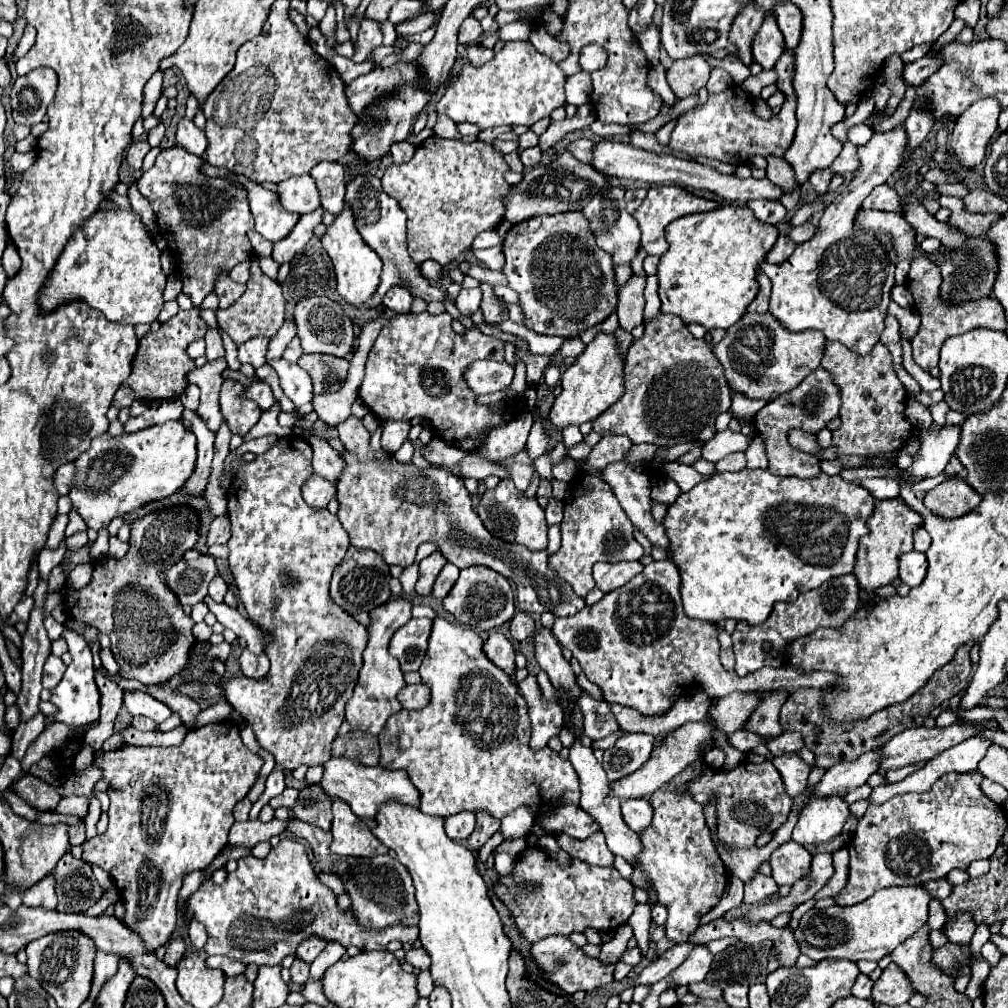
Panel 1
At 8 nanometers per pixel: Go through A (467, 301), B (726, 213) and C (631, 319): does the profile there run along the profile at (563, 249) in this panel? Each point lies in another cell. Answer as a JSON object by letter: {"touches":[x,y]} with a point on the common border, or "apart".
{"A":"apart","B":"apart","C":{"touches":[617,302]}}

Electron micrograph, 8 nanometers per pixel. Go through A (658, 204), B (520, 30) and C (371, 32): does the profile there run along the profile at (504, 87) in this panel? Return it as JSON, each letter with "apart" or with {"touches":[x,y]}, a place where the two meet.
{"A":"apart","B":{"touches":[517,40]},"C":"apart"}

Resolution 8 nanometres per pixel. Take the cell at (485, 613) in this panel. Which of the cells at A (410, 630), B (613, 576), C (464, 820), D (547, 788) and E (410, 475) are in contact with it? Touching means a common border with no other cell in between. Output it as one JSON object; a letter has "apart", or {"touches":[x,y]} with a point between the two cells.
{"A":"apart","B":"apart","C":"apart","D":{"touches":[469,628]},"E":{"touches":[500,574]}}

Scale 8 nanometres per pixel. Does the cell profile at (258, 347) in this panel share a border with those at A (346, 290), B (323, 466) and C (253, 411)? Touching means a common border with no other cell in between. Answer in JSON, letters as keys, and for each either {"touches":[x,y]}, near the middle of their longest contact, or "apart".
{"A":"apart","B":"apart","C":"apart"}

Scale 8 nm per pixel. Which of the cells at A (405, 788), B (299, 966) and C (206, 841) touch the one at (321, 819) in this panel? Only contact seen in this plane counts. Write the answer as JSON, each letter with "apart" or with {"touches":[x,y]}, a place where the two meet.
{"A":{"touches":[326,791]},"B":"apart","C":"apart"}

